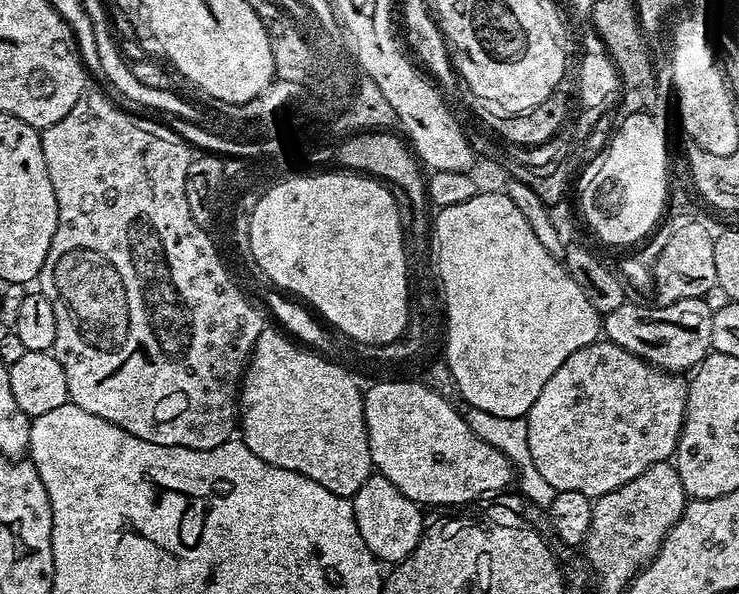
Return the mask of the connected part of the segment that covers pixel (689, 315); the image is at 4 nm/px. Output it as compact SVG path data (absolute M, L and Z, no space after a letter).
M703 297L651 307L626 300L616 310L605 313L602 320L605 339L667 372L680 374L695 369L711 351L714 312Z

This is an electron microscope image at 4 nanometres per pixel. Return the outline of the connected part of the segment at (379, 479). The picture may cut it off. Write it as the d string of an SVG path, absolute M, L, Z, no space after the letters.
M379 474L369 476L366 482L351 497L354 506L354 518L358 522L358 530L376 555L377 561L388 566L395 566L405 560L418 546L420 536L424 533L426 519L422 513L421 505L415 504L402 490L398 490L388 479Z

